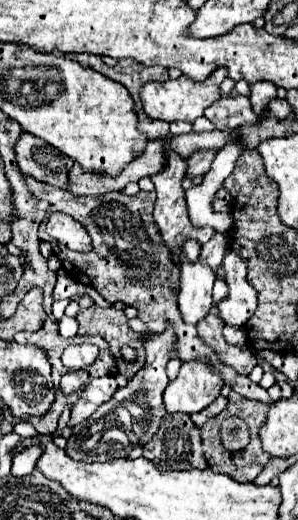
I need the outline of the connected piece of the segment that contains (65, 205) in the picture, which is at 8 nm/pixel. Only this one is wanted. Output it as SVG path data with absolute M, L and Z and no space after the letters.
M27 176L27 184L33 196L37 196L37 200L45 200L51 204L49 214L67 212L69 216L85 224L93 238L93 250L89 254L73 252L61 242L51 240L55 256L61 260L65 272L71 278L87 286L93 286L105 300L135 306L139 310L139 320L143 320L153 332L163 332L165 322L173 324L177 332L177 351L182 362L205 356L221 372L225 384L229 384L237 394L251 400L261 400L265 404L273 402L267 390L263 390L259 384L253 384L247 376L239 376L235 370L219 364L213 350L207 344L203 344L203 340L199 340L196 327L183 324L177 298L173 298L175 296L173 290L179 286L179 270L171 262L169 248L165 248L165 240L161 240L161 234L157 232L157 224L151 214L155 204L153 190L139 192L135 196L127 196L123 192L109 192L103 196L73 196L63 188L41 184L39 180L33 180L29 176Z

